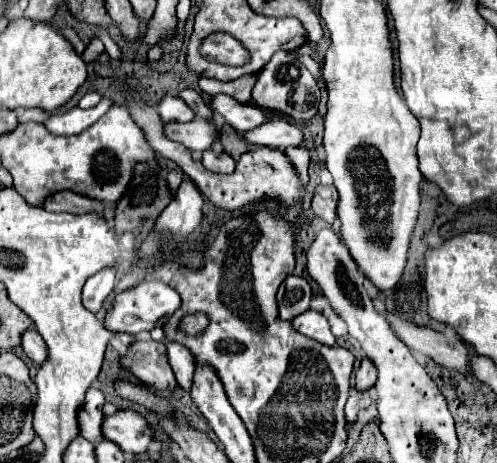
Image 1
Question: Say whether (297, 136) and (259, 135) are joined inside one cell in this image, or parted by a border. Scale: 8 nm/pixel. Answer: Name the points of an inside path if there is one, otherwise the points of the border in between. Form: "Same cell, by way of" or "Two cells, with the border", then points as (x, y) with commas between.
Same cell, by way of (273, 138)

